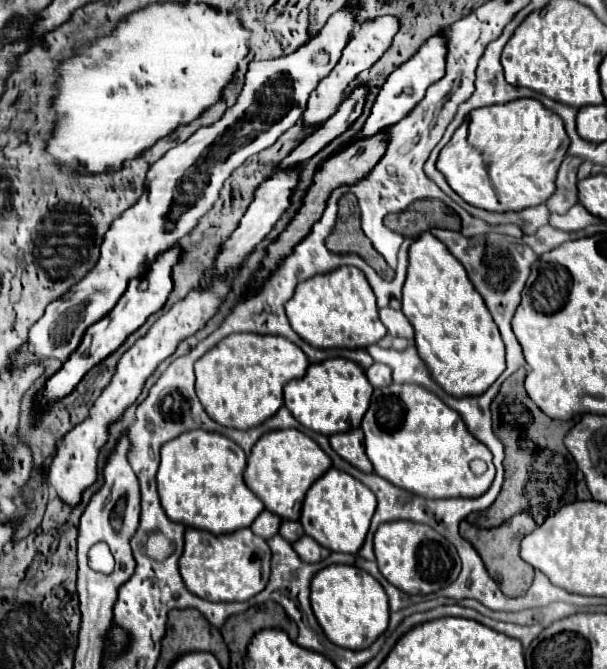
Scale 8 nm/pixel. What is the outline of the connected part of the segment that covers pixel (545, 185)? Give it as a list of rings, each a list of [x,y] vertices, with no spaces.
[[[537,99],[475,109],[441,149],[437,169],[467,203],[487,211],[521,211],[545,203],[555,193],[559,165],[569,139],[559,115]]]

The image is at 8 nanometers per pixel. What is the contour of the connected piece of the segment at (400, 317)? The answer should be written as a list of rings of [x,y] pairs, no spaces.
[[[383,307],[383,309],[379,309],[379,319],[383,321],[383,325],[387,327],[387,331],[391,335],[407,337],[407,339],[413,337],[413,325],[407,321],[403,311],[397,311],[397,309],[391,309],[391,307]]]

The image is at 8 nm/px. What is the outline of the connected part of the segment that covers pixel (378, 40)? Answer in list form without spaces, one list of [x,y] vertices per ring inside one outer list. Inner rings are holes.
[[[381,15],[381,17],[375,17],[375,19],[369,19],[369,21],[361,23],[359,31],[355,31],[355,35],[351,37],[351,41],[349,41],[347,47],[343,49],[343,55],[341,55],[339,63],[337,63],[337,65],[333,67],[333,71],[319,83],[319,87],[311,93],[311,99],[309,99],[307,109],[305,109],[305,113],[303,113],[303,121],[309,123],[309,127],[311,127],[311,125],[321,125],[321,123],[325,123],[325,121],[337,111],[339,103],[343,101],[341,97],[343,97],[345,87],[347,87],[361,71],[369,69],[369,67],[389,49],[389,45],[391,45],[391,41],[393,41],[393,37],[397,35],[399,27],[401,27],[401,23],[399,23],[399,19],[397,19],[395,15]]]

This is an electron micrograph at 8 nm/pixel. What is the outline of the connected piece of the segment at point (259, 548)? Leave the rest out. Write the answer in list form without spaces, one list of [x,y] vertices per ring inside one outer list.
[[[187,527],[179,573],[185,587],[197,597],[207,601],[247,601],[267,585],[269,559],[271,551],[267,541],[257,537],[249,527],[223,535],[211,535],[209,531]]]

